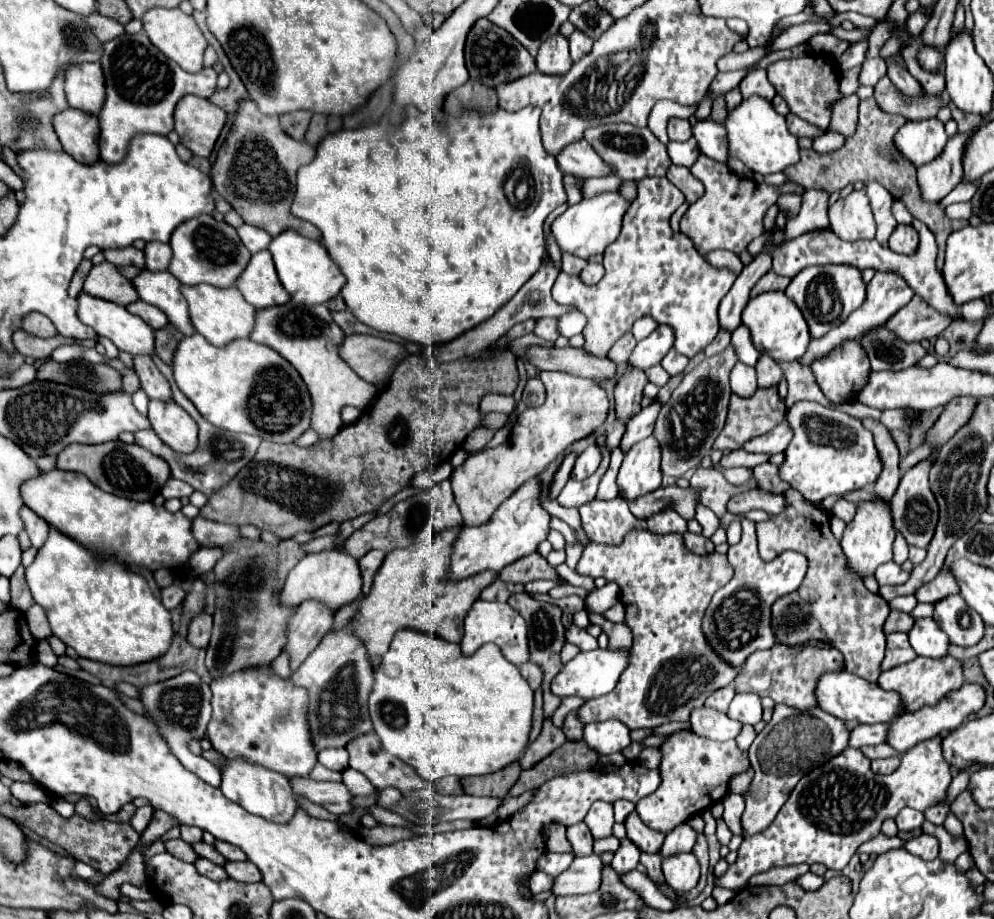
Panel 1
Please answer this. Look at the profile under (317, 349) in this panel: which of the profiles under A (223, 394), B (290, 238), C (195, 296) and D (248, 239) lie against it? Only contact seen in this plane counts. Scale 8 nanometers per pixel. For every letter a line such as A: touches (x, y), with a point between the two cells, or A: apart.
A: touches (296, 371)
B: touches (307, 304)
C: touches (253, 325)
D: apart

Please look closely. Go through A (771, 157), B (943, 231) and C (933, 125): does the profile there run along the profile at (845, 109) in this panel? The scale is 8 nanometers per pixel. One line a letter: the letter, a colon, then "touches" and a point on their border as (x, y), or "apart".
A: apart
B: touches (857, 121)
C: apart

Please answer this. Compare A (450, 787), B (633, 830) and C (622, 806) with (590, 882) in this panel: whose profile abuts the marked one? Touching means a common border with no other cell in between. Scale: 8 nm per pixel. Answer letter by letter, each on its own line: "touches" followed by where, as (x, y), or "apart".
A: apart
B: apart
C: apart

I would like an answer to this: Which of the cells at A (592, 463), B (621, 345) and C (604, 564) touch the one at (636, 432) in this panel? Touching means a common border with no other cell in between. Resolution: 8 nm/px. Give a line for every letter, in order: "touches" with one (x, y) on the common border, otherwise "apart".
A: apart
B: apart
C: apart

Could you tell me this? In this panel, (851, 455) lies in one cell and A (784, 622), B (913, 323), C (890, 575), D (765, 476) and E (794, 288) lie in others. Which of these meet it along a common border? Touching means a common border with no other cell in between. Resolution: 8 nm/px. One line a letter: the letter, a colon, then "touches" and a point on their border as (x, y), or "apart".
A: touches (802, 496)
B: apart
C: apart
D: touches (782, 478)
E: apart

